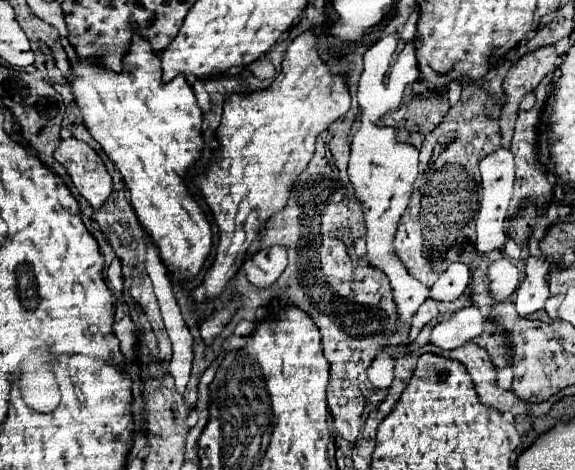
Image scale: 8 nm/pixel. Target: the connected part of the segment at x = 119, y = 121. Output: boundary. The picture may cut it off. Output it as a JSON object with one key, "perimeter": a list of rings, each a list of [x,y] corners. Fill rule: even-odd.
{"perimeter":[[[134,37],[130,45],[130,53],[126,55],[126,73],[106,73],[106,69],[98,69],[90,61],[76,61],[70,75],[70,87],[76,97],[76,105],[84,115],[84,125],[90,135],[102,145],[104,153],[114,161],[126,187],[130,191],[130,203],[136,211],[136,217],[152,243],[158,249],[160,261],[166,265],[166,271],[178,281],[190,281],[202,269],[206,257],[212,251],[212,229],[202,215],[202,207],[192,199],[186,185],[186,171],[200,159],[204,149],[202,141],[202,111],[196,103],[196,95],[188,81],[178,75],[170,83],[162,83],[160,57],[150,53],[150,45],[140,37]]]}

